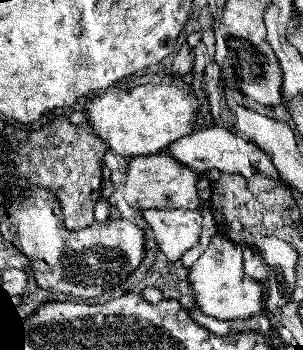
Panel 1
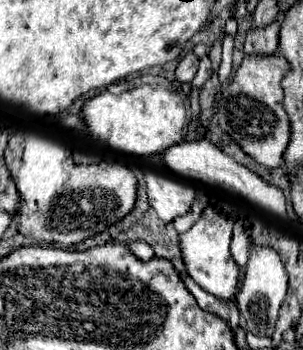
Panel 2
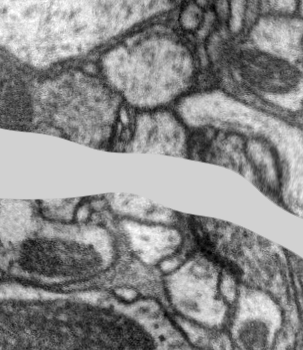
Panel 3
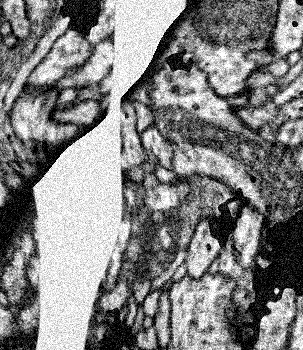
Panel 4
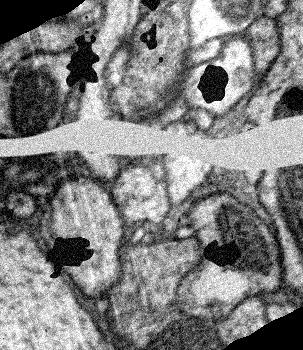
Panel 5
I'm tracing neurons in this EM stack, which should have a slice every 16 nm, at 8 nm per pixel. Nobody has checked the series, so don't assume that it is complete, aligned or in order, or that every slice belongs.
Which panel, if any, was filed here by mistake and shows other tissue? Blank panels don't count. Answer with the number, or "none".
4

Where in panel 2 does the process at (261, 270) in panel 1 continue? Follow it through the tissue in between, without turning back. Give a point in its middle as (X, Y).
(239, 243)

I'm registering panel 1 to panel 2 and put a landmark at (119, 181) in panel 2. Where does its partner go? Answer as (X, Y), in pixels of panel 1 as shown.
(118, 236)

